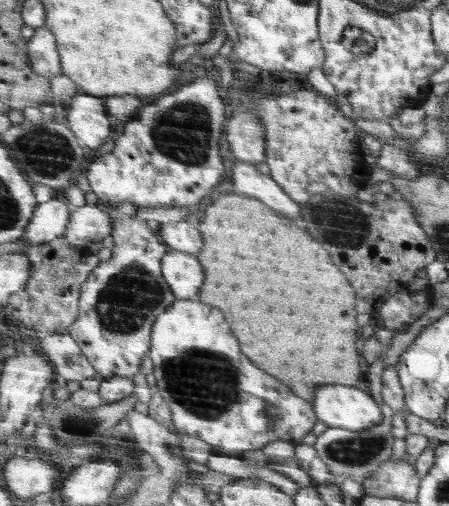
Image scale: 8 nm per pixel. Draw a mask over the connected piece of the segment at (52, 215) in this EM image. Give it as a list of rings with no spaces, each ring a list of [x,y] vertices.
[[[55,198],[49,202],[40,203],[28,232],[20,240],[29,248],[25,254],[28,254],[35,245],[49,243],[63,237],[69,230],[71,216],[73,216],[73,209],[69,205],[69,199]]]

